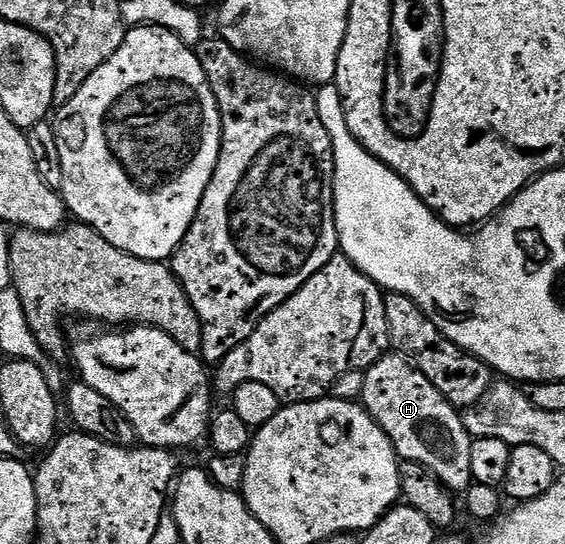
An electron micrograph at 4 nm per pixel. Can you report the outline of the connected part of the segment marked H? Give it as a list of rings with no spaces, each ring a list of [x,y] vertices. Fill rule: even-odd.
[[[387,354],[365,369],[366,381],[360,403],[381,426],[403,461],[427,468],[449,488],[462,494],[470,487],[472,474],[472,437],[462,421],[462,412],[432,386],[432,382],[405,355]]]

